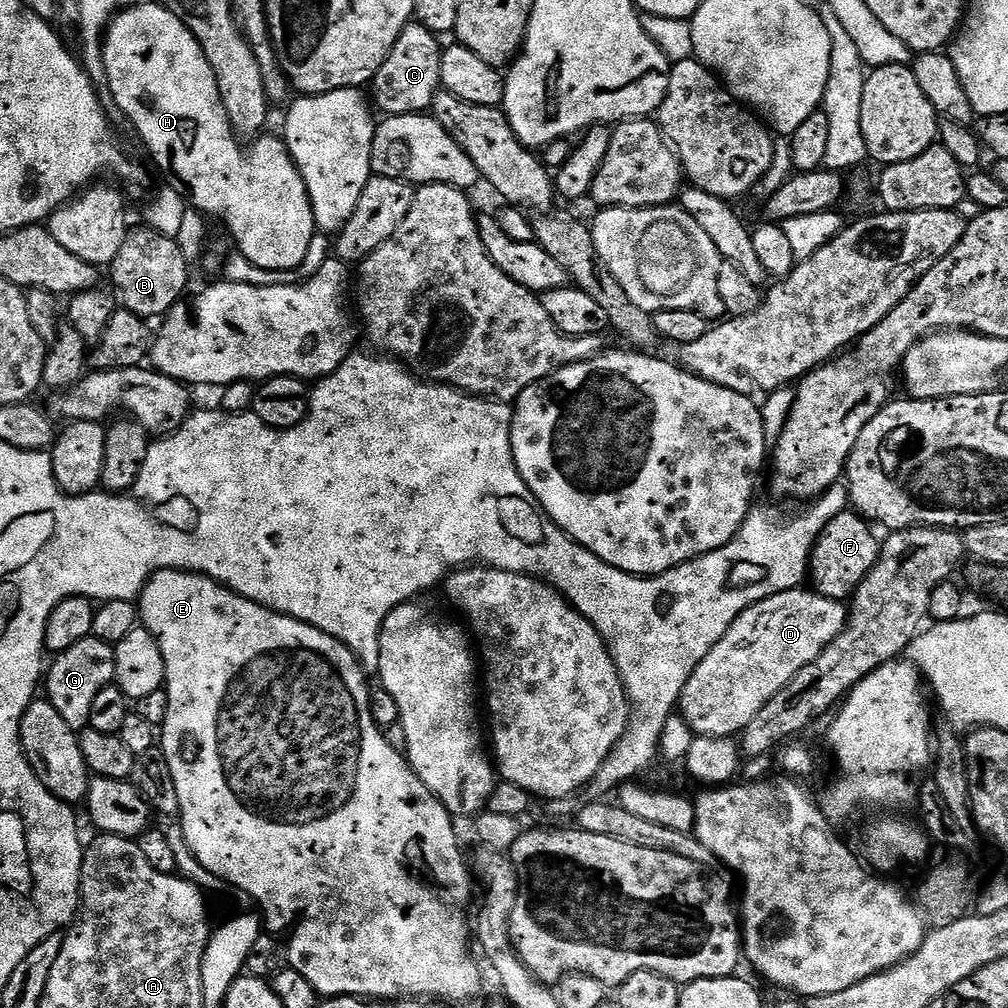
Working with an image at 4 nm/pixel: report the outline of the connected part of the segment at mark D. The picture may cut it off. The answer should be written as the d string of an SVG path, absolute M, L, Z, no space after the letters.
M803 587L791 588L789 592L779 592L770 598L766 598L762 602L758 602L754 606L750 606L744 611L741 616L734 621L730 626L730 630L726 635L719 640L714 646L714 650L710 650L710 654L706 654L706 658L700 665L697 666L694 674L690 678L690 682L684 687L684 692L680 695L680 702L678 705L679 711L682 713L683 718L687 721L689 728L692 729L696 736L731 736L733 738L739 737L743 733L745 726L750 722L754 722L754 718L758 714L758 710L762 710L766 706L766 702L770 702L770 698L774 698L781 690L790 683L790 681L803 670L806 666L810 666L822 654L824 650L836 638L844 633L845 628L848 626L850 619L850 612L845 605L838 600L832 600L829 596L824 596L818 591L809 590L804 592Z

